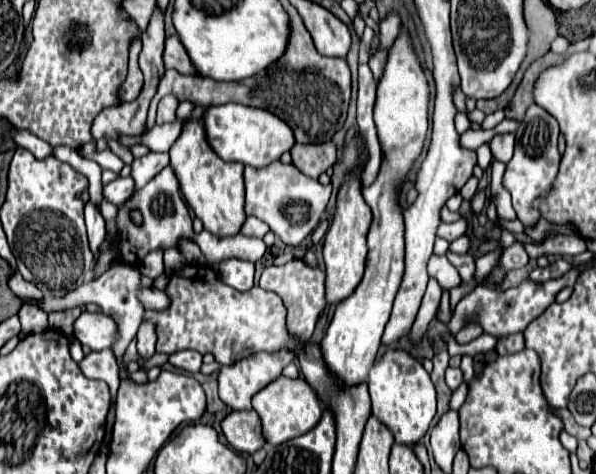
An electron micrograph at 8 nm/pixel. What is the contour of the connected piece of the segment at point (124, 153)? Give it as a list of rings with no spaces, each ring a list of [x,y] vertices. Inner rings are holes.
[[[105,138],[105,141],[108,143],[110,149],[114,154],[116,154],[125,164],[130,165],[134,157],[132,156],[129,146],[123,146],[115,140],[109,140],[110,138]]]

